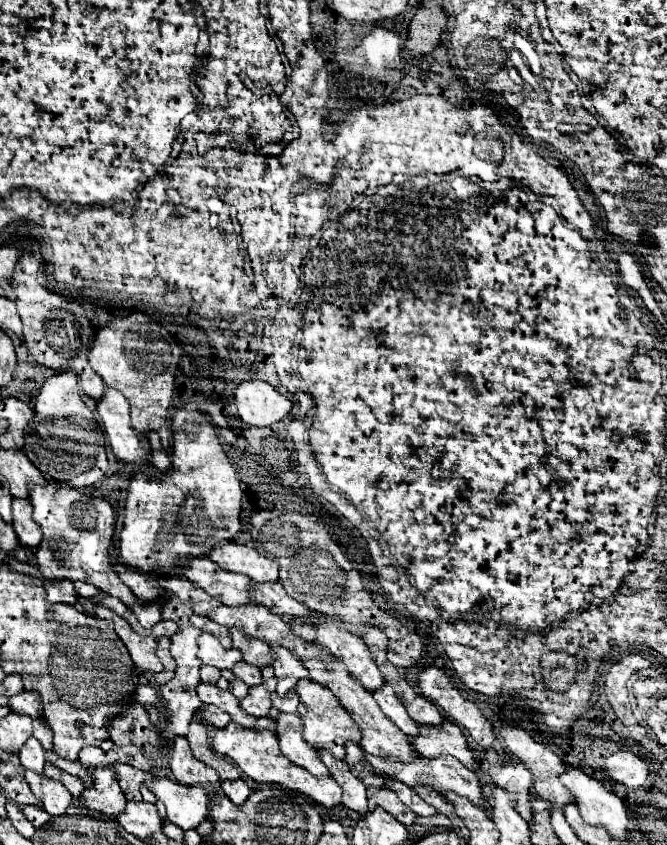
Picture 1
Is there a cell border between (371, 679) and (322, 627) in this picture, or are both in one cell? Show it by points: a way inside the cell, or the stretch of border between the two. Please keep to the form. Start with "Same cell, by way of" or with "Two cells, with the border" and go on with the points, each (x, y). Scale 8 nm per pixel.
Same cell, by way of (366, 660)

